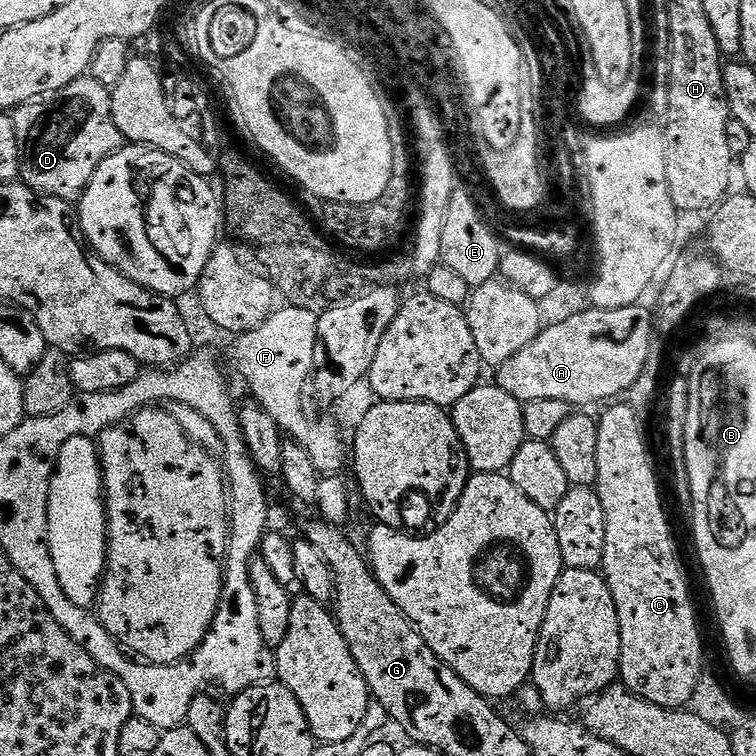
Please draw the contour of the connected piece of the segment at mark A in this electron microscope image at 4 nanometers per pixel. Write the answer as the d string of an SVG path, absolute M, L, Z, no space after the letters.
M644 306L605 312L600 308L592 308L582 314L575 314L574 318L569 318L558 326L541 327L540 333L534 338L534 342L530 342L530 346L526 346L526 350L520 350L518 354L514 354L514 358L495 369L494 383L521 402L534 402L537 398L558 398L558 402L576 406L596 404L599 400L615 401L623 397L645 371L652 328L654 332L653 313L651 316Z

